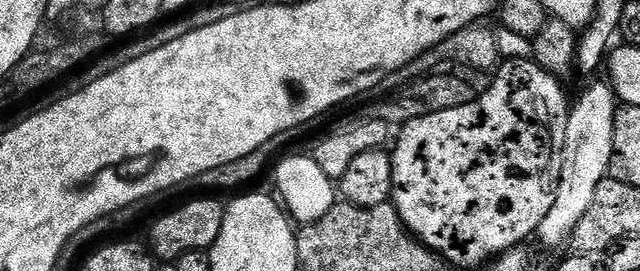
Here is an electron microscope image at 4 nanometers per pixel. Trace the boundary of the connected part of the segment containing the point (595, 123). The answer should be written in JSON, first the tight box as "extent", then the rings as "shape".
{"extent":[536,82,619,247],"shape":[[[608,82],[593,83],[572,104],[567,133],[563,145],[563,169],[559,177],[559,189],[555,193],[555,205],[551,213],[543,217],[536,233],[549,247],[557,247],[568,240],[573,230],[583,221],[583,213],[591,206],[595,198],[595,189],[609,174],[611,153],[613,152],[613,134],[615,133],[615,113],[619,106],[616,93]]]}

